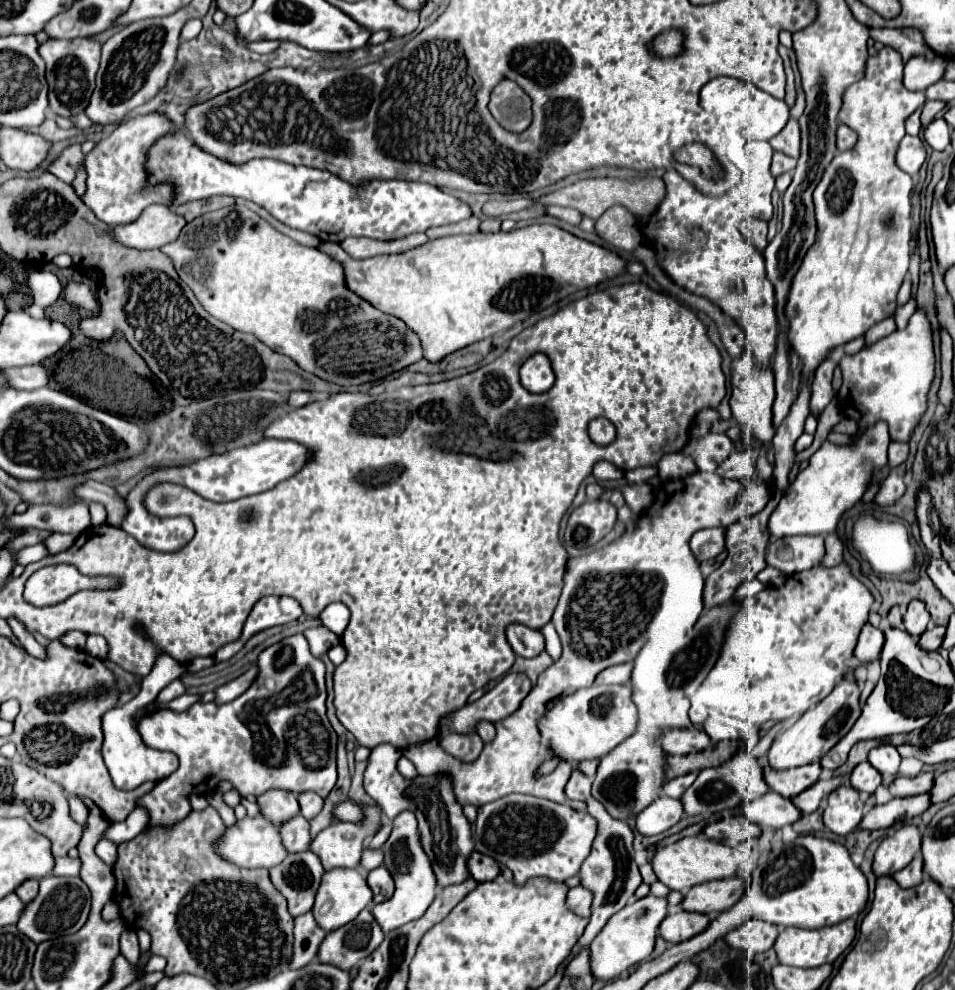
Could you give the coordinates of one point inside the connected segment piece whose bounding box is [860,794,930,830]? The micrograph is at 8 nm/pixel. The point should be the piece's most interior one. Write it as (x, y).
(882, 815)

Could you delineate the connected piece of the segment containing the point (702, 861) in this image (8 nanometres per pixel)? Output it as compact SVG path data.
M686 836L674 844L660 848L652 860L652 866L658 880L664 882L670 890L678 890L678 892L686 892L688 888L708 880L730 878L736 874L736 860L732 856L732 848L722 842L700 836Z

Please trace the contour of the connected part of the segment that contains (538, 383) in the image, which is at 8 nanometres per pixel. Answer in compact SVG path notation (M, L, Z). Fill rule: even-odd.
M534 354L524 366L520 368L520 380L522 386L532 394L544 394L554 384L554 372L550 366L550 360L544 354Z

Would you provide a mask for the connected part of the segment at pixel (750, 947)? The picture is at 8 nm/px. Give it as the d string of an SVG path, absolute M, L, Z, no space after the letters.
M746 920L740 928L728 932L726 942L734 948L742 948L748 952L766 952L774 946L778 936L778 926L768 924L764 920Z

